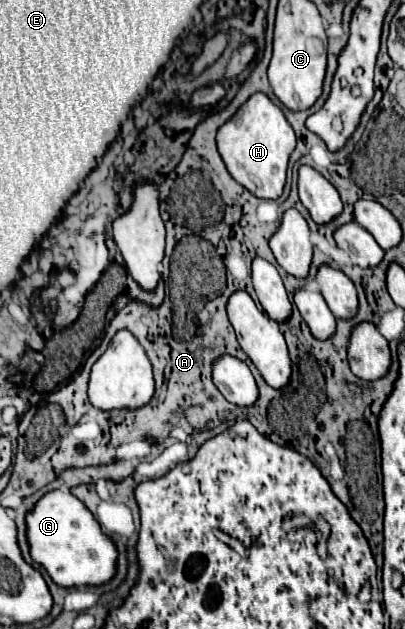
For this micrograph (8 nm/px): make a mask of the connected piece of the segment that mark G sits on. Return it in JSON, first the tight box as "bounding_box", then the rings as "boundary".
{"bounding_box":[25,490,117,586],"boundary":[[[69,490],[43,494],[25,516],[27,544],[33,562],[41,564],[57,586],[99,586],[113,578],[117,550],[101,532],[99,522]]]}

